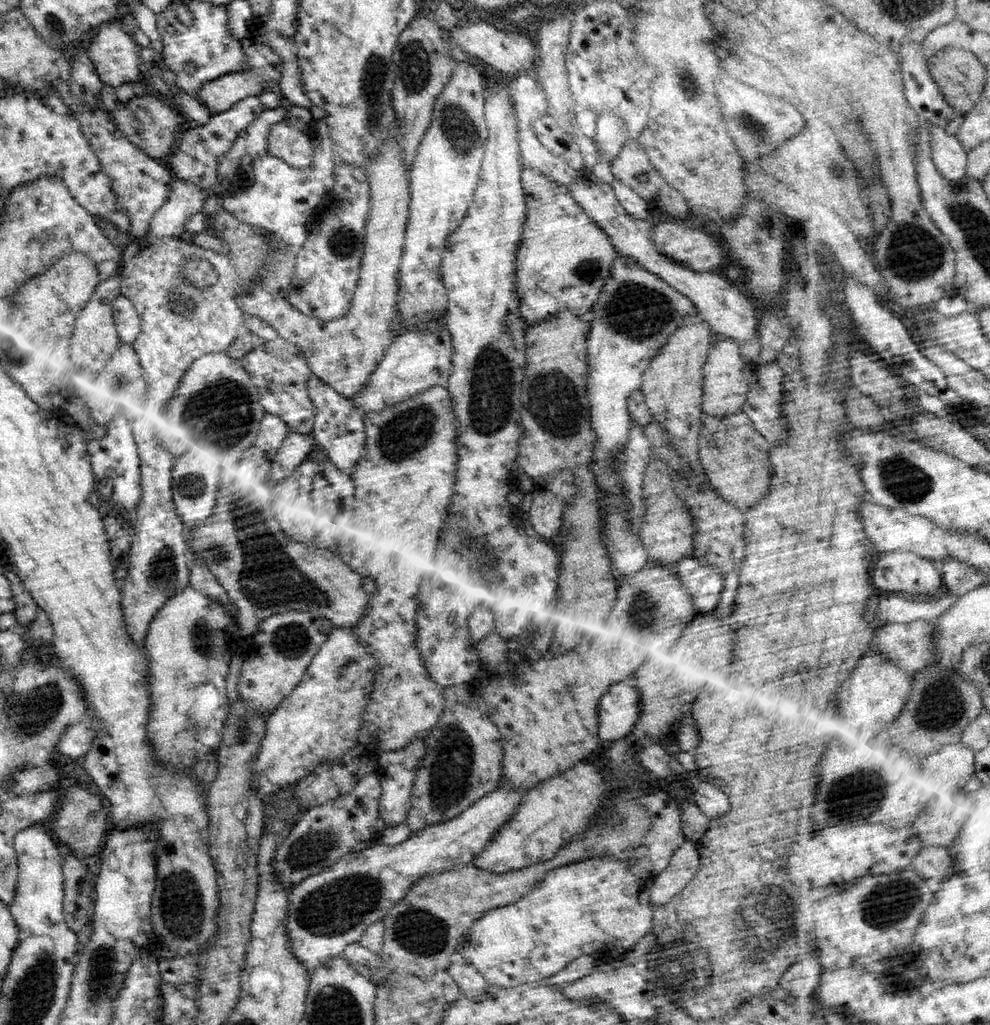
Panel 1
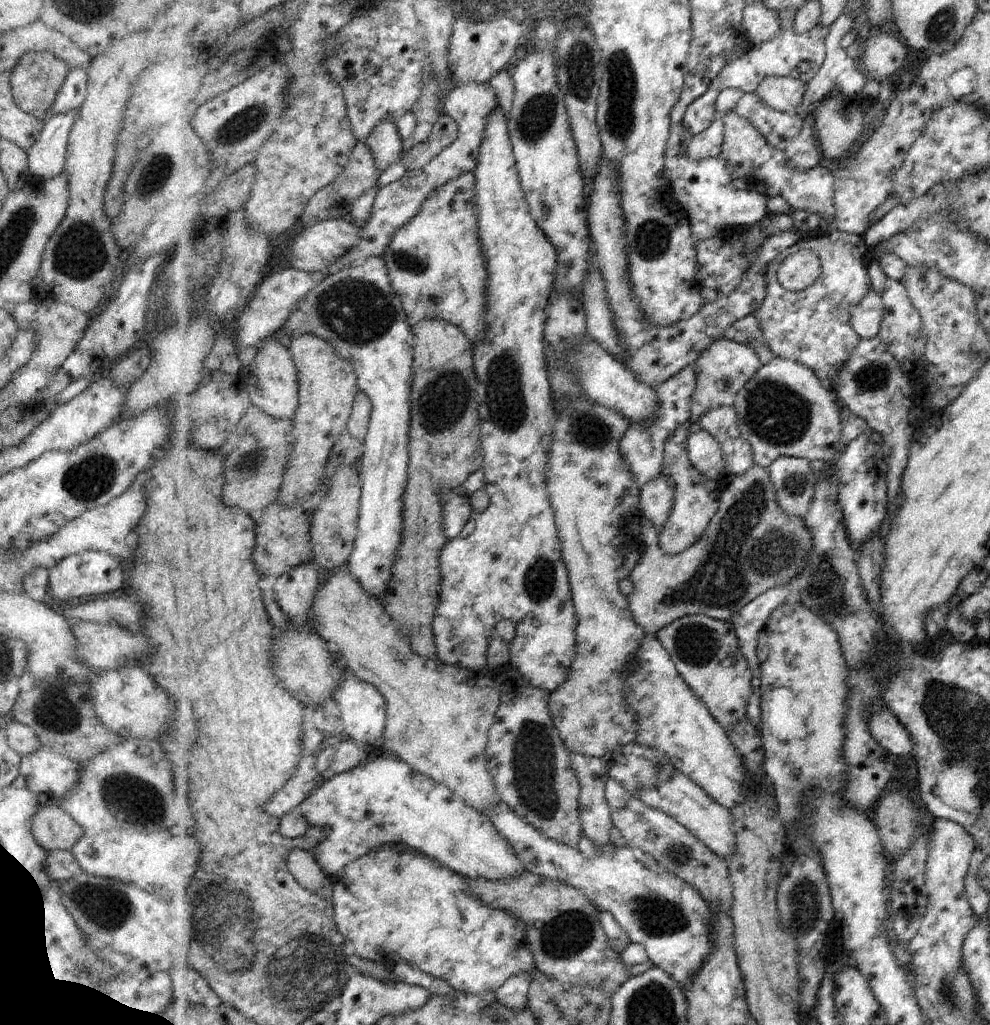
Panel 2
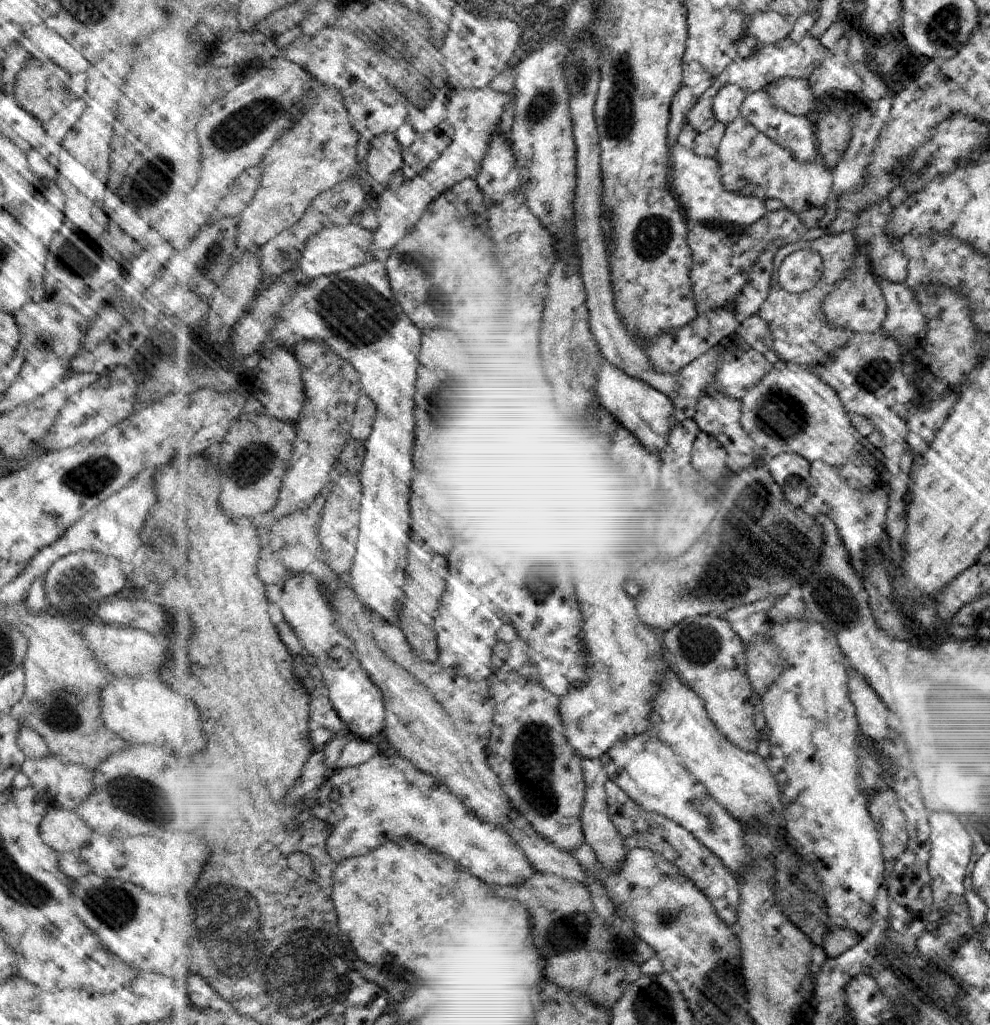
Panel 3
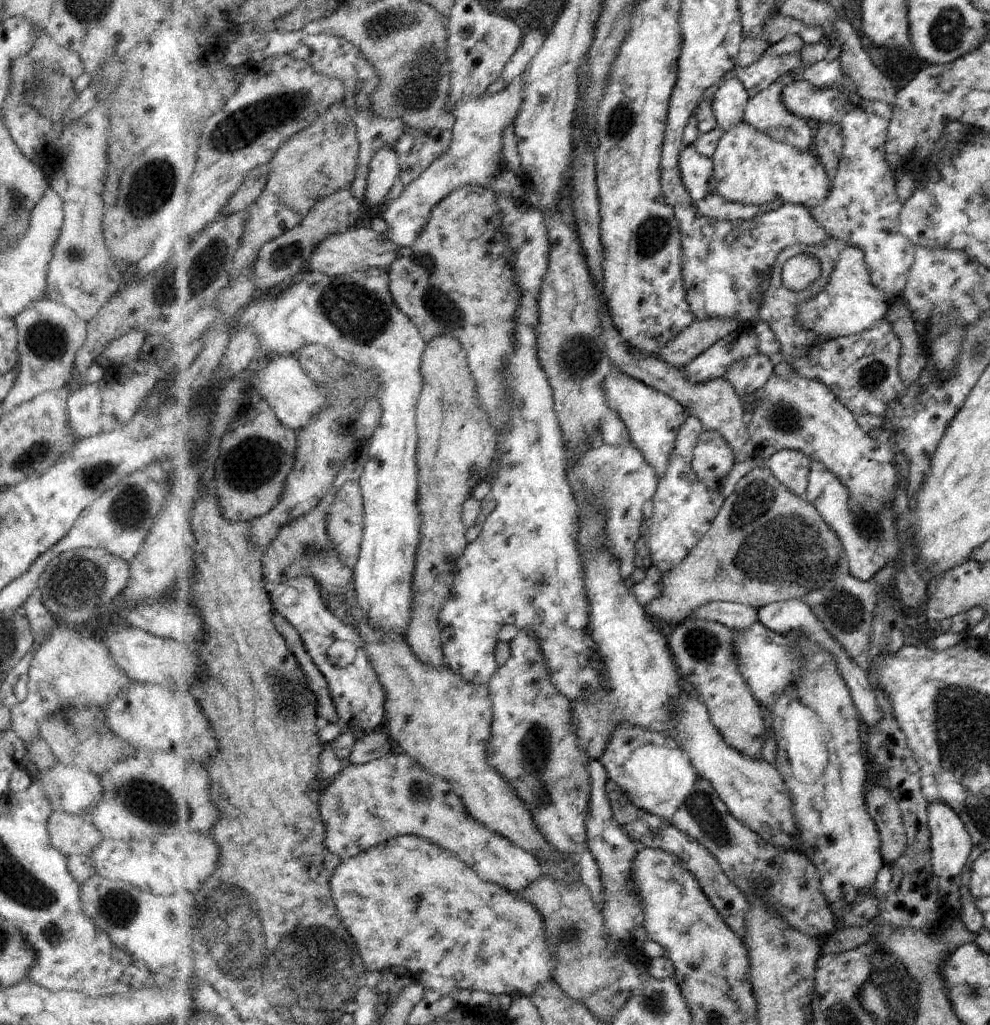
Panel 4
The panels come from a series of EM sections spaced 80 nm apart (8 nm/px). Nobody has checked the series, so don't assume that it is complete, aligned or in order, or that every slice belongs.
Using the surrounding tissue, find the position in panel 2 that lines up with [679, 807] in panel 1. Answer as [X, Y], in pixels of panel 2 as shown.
[306, 809]

